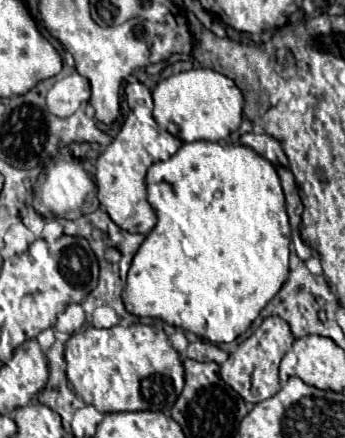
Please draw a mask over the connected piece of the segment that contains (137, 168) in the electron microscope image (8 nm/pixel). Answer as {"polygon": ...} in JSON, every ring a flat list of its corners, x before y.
{"polygon":[[129,82,125,84,125,96,127,104,131,108,127,122,123,124,121,132,115,136,115,140,105,148,105,152,97,160,97,172,95,182,99,188,99,202,101,208,111,216,111,220,121,226,127,232,139,232,149,234,155,226,157,218,153,208,147,202,145,192,145,174,149,166,158,161,168,160,181,146,179,138,161,130,153,118,152,93,141,82]]}

